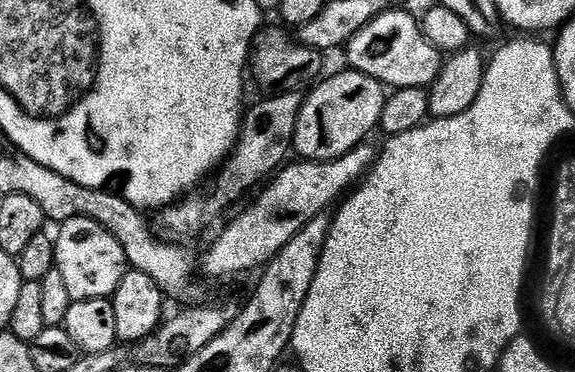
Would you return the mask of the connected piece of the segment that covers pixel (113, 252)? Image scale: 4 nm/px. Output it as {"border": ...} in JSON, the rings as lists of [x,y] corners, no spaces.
{"border":[[[85,216],[70,218],[65,224],[59,225],[55,233],[56,269],[66,281],[70,289],[70,298],[89,300],[90,298],[111,298],[118,290],[122,278],[129,272],[128,259],[122,246],[98,222]]]}

